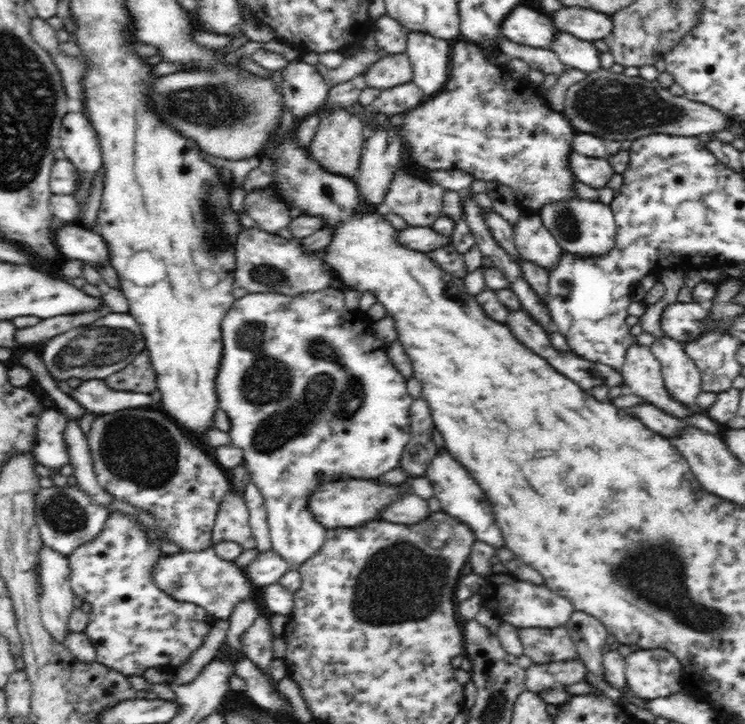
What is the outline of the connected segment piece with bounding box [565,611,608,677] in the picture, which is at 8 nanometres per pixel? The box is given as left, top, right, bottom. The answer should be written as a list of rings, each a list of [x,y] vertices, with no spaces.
[[[574,611],[565,629],[572,637],[579,659],[586,668],[603,677],[602,648],[608,640],[607,628],[597,618],[582,611]]]

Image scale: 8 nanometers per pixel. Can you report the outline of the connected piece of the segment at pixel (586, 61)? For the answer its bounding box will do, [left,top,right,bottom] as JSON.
[549,31,601,73]

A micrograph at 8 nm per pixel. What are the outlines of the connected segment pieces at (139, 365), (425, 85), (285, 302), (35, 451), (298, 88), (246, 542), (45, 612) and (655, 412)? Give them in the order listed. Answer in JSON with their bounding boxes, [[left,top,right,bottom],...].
[[106,349,157,395],[406,32,452,97],[216,287,413,570],[32,408,70,486],[281,58,330,121],[212,489,256,550],[38,545,75,644],[632,403,688,438]]

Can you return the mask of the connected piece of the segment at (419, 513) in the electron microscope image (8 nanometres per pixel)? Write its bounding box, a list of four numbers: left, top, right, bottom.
[378,492,430,525]

